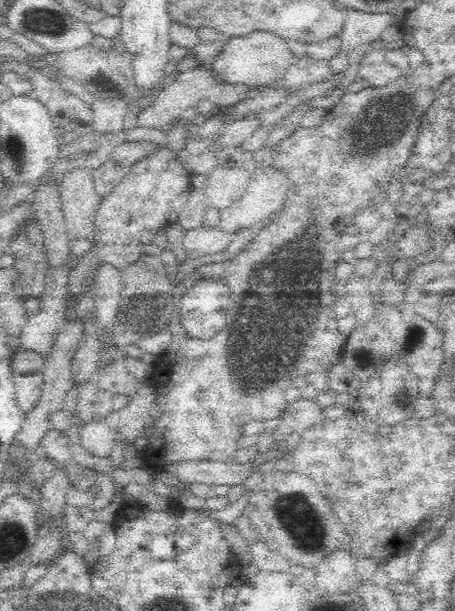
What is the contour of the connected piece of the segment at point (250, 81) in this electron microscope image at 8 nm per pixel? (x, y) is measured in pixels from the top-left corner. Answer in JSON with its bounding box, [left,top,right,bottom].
[210,32,296,90]

